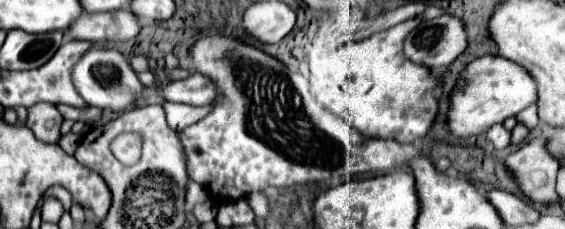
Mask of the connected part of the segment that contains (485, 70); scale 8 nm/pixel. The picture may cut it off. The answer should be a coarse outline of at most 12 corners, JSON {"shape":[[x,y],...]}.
{"shape":[[483,55],[457,77],[447,133],[477,137],[535,101],[521,65]]}

